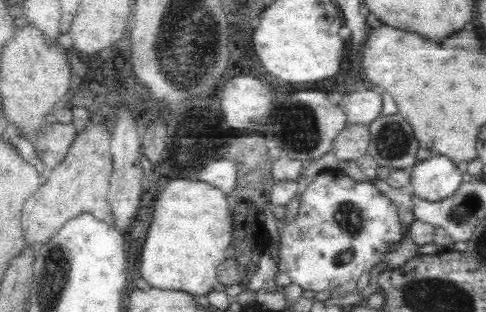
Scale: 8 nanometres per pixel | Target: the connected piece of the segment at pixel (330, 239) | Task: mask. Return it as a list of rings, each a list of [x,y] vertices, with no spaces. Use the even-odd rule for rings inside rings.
[[[340,170],[320,172],[314,177],[302,194],[298,213],[289,220],[277,219],[276,225],[280,234],[282,270],[303,290],[315,292],[357,280],[363,272],[373,270],[379,258],[391,250],[400,237],[398,207],[390,198],[369,181],[353,179]]]

